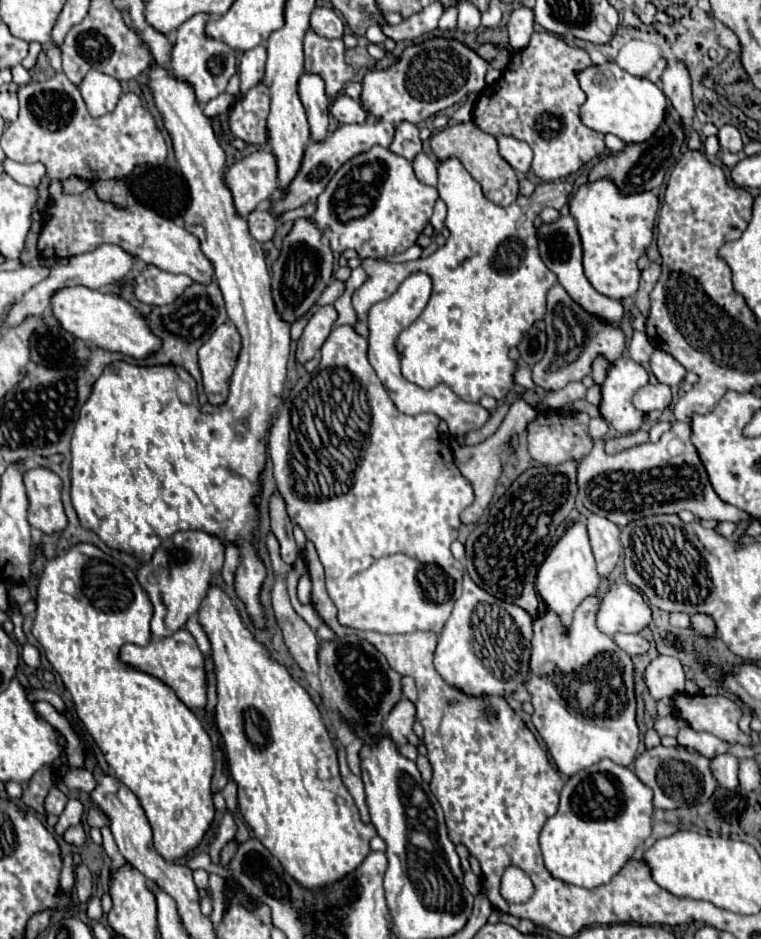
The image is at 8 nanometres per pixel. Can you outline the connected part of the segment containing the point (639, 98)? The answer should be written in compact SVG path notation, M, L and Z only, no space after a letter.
M615 62L597 64L579 72L579 84L587 94L585 104L579 108L581 122L597 132L615 134L625 144L649 140L665 120L667 98L659 86L647 78L631 76Z

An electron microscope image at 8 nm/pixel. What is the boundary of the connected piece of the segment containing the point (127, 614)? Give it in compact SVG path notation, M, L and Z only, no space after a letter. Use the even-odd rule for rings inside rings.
M79 542L69 546L65 554L59 554L45 564L37 584L37 616L33 624L33 636L39 640L49 664L71 692L81 722L99 744L113 774L139 798L153 828L155 850L167 862L175 862L199 846L215 818L215 806L211 800L211 776L215 760L213 742L207 730L175 696L175 692L161 680L129 668L119 660L119 650L124 644L143 646L150 642L151 612L151 600L147 600L147 594L143 592L131 568L105 554L97 546ZM65 578L75 582L77 598L61 592L61 582Z

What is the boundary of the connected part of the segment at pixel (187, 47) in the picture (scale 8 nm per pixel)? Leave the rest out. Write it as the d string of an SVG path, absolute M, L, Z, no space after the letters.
M195 14L191 20L179 26L175 34L175 46L171 50L171 64L169 64L169 72L173 78L193 86L197 104L205 104L211 98L225 92L229 78L237 72L235 50L231 50L227 44L219 40L205 36L205 24L207 24L207 14Z

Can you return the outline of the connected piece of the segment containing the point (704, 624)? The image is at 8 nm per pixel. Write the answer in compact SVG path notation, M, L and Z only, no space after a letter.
M695 614L691 616L691 622L693 622L693 630L705 634L705 636L713 636L717 630L715 630L715 622L713 618L705 616L705 614Z

